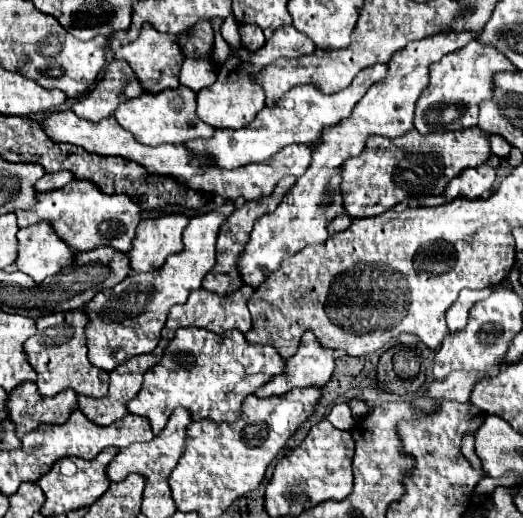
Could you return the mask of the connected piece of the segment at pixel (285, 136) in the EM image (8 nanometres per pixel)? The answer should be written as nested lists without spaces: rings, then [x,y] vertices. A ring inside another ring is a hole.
[[[386,65],[366,67],[354,77],[354,81],[348,85],[348,89],[338,91],[334,95],[324,95],[312,85],[294,87],[286,95],[282,95],[278,99],[278,103],[274,103],[272,107],[264,107],[256,115],[256,119],[252,123],[248,123],[246,127],[218,129],[214,133],[214,137],[192,139],[184,147],[190,147],[190,151],[194,151],[194,155],[204,155],[204,153],[210,155],[210,159],[214,159],[214,163],[218,163],[218,167],[222,167],[222,169],[234,169],[234,167],[242,167],[246,163],[262,163],[262,161],[270,159],[272,155],[276,155],[286,145],[318,141],[322,135],[322,129],[328,125],[340,123],[340,119],[346,119],[352,113],[354,105],[368,91],[368,87],[374,85],[376,81],[380,81],[382,75],[386,75],[386,71],[388,71]]]

